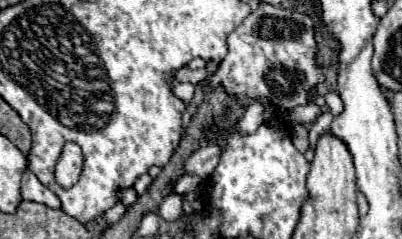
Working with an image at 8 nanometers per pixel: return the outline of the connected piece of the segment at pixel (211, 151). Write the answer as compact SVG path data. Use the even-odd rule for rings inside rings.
M204 144L200 146L200 150L196 150L196 154L192 154L192 158L188 158L188 162L184 162L184 170L186 174L208 178L216 168L216 164L218 164L218 146Z

